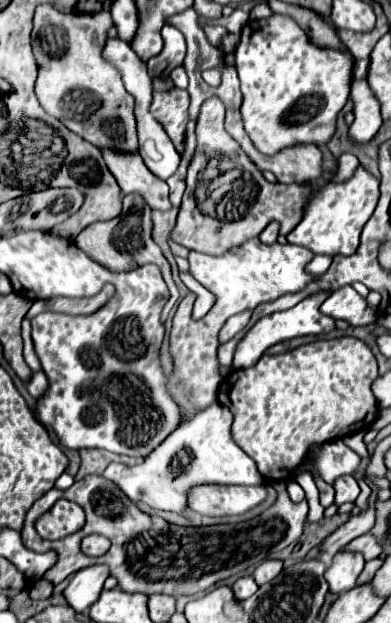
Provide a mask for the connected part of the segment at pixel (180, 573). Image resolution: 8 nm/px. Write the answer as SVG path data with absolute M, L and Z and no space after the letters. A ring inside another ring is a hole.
M88 475L86 479L76 481L68 491L50 489L46 495L42 495L26 514L22 541L26 547L38 553L56 551L58 561L44 573L44 579L48 579L52 585L62 583L70 573L82 567L104 563L110 567L110 575L118 579L122 591L144 595L162 593L172 597L196 595L216 585L218 581L242 573L252 565L258 565L260 561L268 559L268 553L278 553L302 537L308 517L308 501L304 499L300 503L294 503L286 493L284 483L272 485L278 491L278 501L268 511L250 521L214 527L176 527L168 525L160 517L140 513L136 503L132 503L112 481L104 479L102 475ZM60 497L78 503L86 511L86 527L78 533L98 533L112 541L108 553L102 557L86 557L82 551L78 551L78 533L60 541L44 541L38 537L35 521Z

